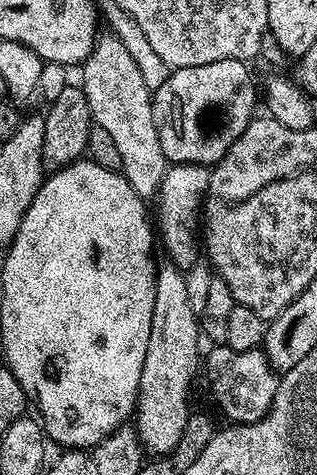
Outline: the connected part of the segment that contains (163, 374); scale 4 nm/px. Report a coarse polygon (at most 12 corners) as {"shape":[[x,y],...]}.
{"shape":[[155,272],[134,428],[146,454],[185,433],[201,367],[187,276]]}

